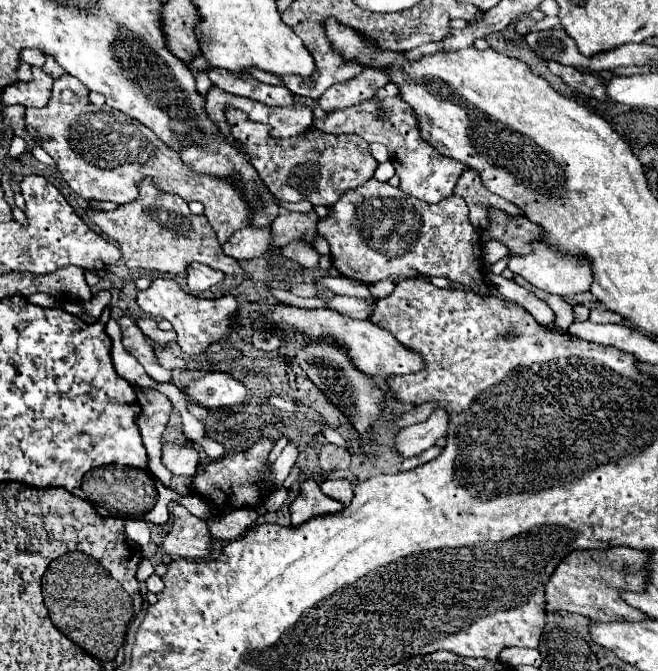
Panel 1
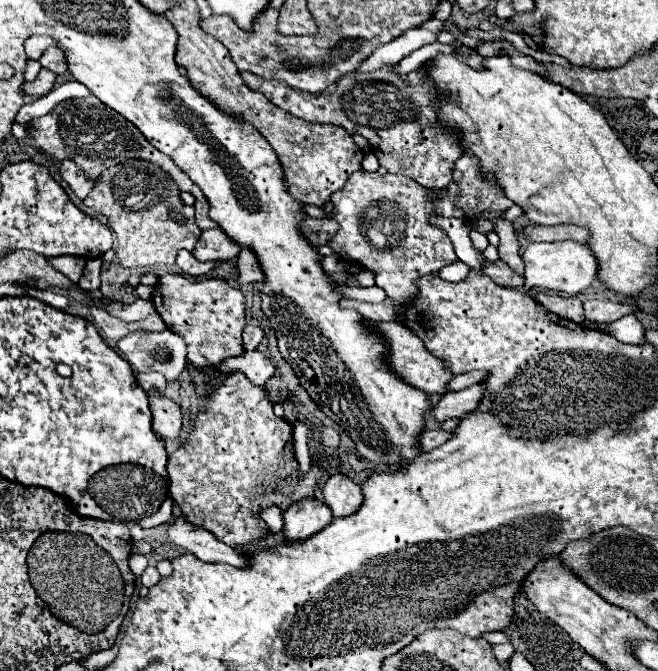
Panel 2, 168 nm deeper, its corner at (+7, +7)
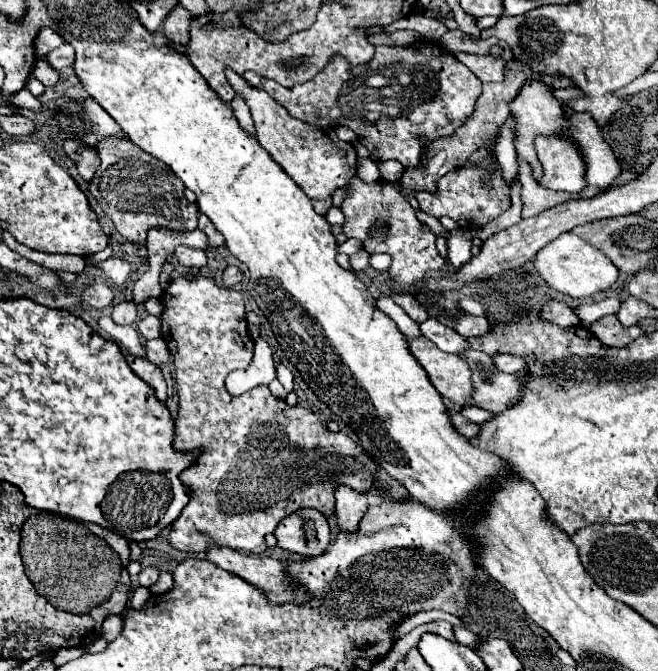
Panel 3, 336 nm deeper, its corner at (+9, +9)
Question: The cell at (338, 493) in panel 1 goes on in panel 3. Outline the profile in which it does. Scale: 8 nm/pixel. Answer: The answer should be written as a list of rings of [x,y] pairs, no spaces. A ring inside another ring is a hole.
[[[339,486],[339,490],[335,490],[335,500],[337,500],[335,504],[337,506],[335,508],[337,526],[347,532],[357,530],[359,520],[369,508],[365,494],[359,494],[357,490],[351,490],[349,486]]]

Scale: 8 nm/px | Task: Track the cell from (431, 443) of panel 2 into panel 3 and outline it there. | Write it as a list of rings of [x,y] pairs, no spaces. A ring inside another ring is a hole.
[[[459,413],[451,414],[450,418],[454,428],[464,437],[471,439],[473,436],[477,436],[477,432],[479,432],[477,424],[468,421]]]

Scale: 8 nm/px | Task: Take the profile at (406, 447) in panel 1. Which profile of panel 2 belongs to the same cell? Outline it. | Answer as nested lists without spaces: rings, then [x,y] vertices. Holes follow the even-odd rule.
[[[475,384],[461,392],[449,392],[441,398],[437,406],[433,406],[431,412],[439,422],[447,418],[461,418],[479,406],[483,392],[485,392],[485,384]]]

